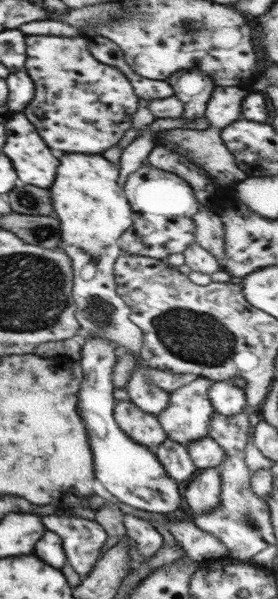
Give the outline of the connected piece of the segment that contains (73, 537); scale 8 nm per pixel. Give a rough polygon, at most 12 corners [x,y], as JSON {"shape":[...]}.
{"shape":[[51,514],[40,520],[61,536],[67,563],[83,578],[108,540],[99,523]]}

